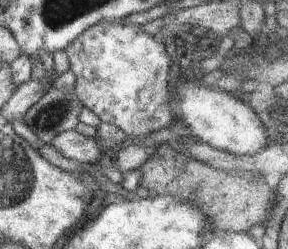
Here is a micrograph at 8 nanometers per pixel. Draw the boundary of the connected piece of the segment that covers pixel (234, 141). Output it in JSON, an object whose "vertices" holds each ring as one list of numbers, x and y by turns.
{"vertices":[[118,20,100,21,75,38,75,41,66,47,66,51,71,62,70,70,77,79,72,90,79,101,93,111,102,123,114,125,129,138,141,138,168,129,173,116,177,115,189,128,193,138,228,154,252,156,269,145,269,135,260,116,247,103,241,102,227,91,204,86,197,79,185,79,181,75,174,88,175,92,171,92,169,72,172,62,167,48,155,36,145,33,142,27,133,23,122,24]]}

